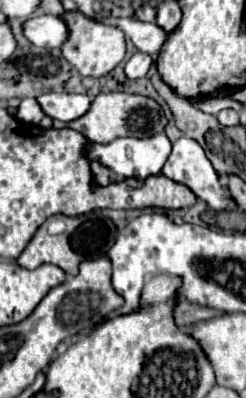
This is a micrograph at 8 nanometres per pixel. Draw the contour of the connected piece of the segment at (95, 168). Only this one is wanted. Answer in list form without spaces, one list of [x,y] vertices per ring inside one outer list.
[[[96,160],[91,162],[91,173],[93,174],[95,184],[99,184],[99,186],[107,186],[110,182],[110,177],[114,175],[111,170],[104,167],[99,161]]]

